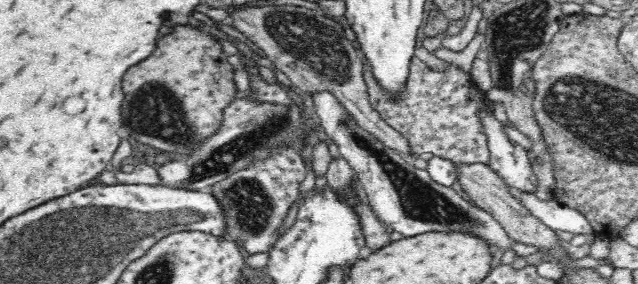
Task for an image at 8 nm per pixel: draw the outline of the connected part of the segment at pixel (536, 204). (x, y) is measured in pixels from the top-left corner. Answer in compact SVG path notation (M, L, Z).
M513 191L517 199L525 205L527 210L531 211L533 216L537 217L545 226L555 231L571 232L571 234L589 234L593 236L593 227L585 215L578 210L569 208L561 204L557 199L539 200L535 193Z

